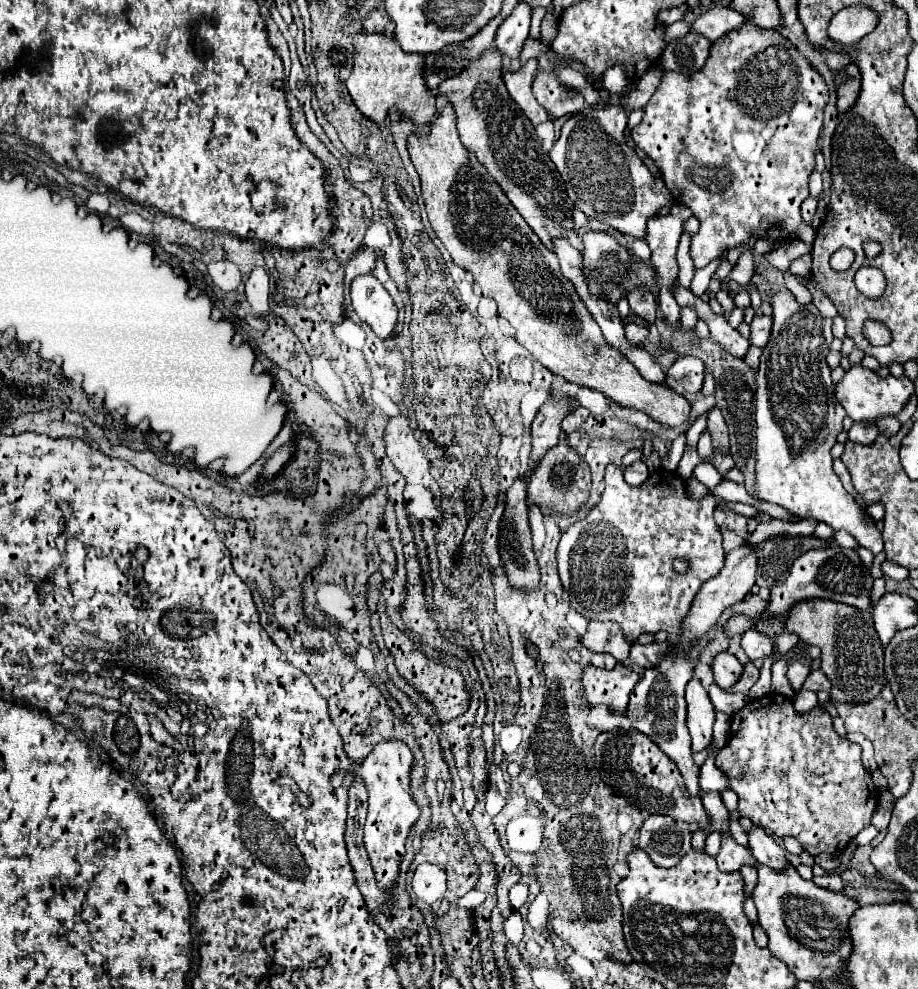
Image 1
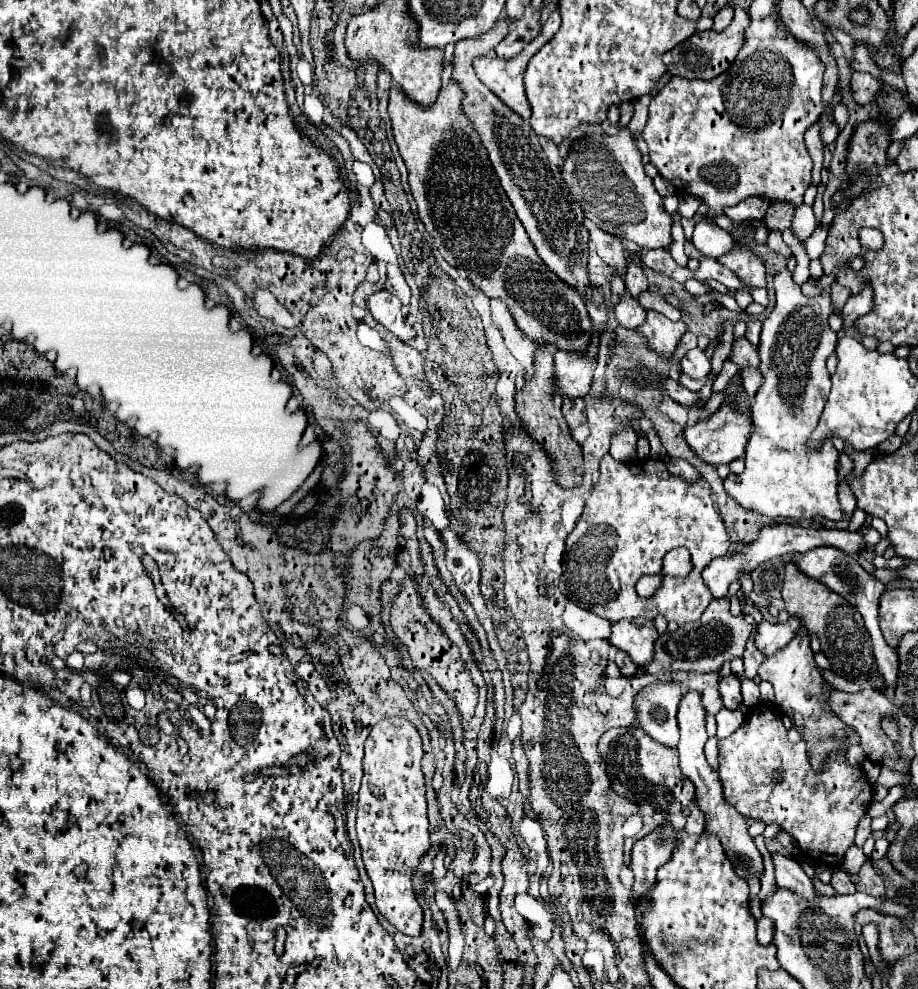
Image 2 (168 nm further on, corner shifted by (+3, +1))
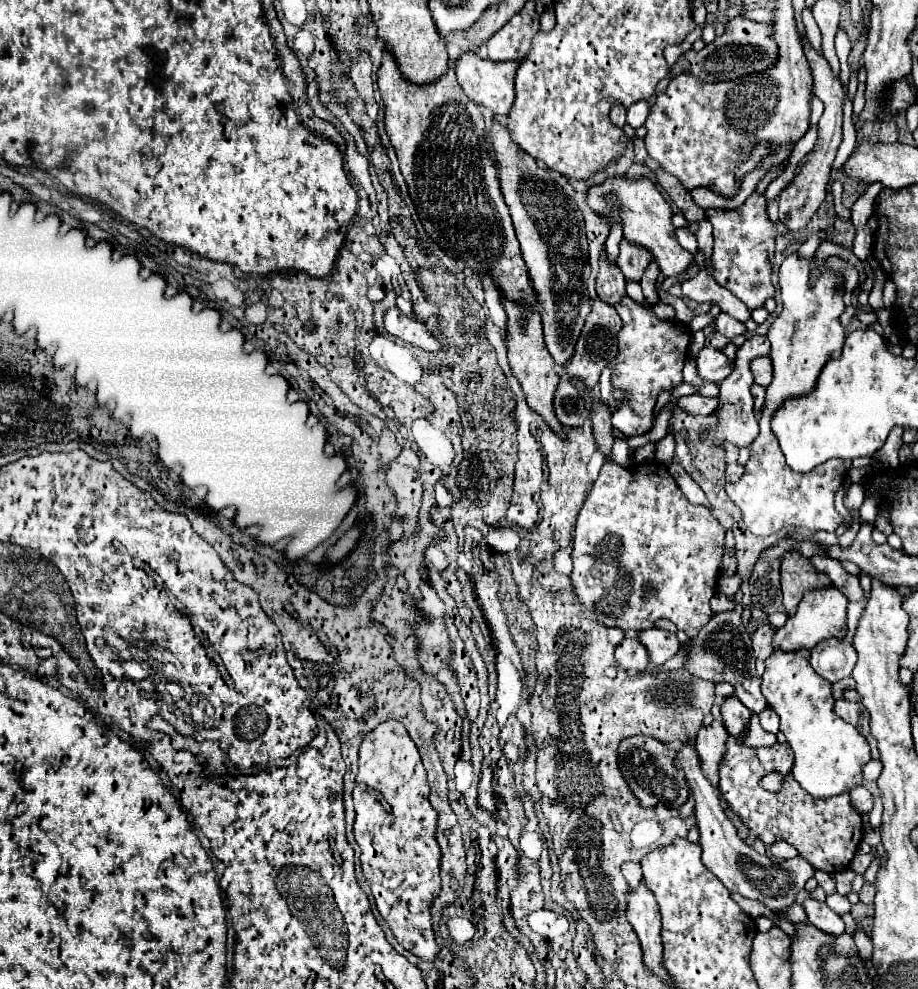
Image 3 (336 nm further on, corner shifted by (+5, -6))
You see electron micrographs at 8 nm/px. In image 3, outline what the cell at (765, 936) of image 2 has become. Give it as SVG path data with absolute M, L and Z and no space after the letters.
M797 903L792 904L785 912L779 912L779 914L775 915L792 923L805 922L807 920L803 907Z

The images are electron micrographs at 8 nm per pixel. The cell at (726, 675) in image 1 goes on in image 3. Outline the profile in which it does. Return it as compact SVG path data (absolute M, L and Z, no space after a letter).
M729 696L729 698L721 704L721 714L723 714L725 728L727 728L729 734L735 736L737 740L745 734L747 724L749 724L749 720L751 720L751 716L753 716L753 712L751 712L747 706L743 706L743 704L739 702L739 698L735 698L735 696Z

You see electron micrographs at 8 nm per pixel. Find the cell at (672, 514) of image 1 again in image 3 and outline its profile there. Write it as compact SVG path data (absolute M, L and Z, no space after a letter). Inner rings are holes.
M607 462L577 516L571 580L579 604L593 610L597 622L603 622L605 626L639 632L653 628L659 618L667 618L693 638L707 624L707 618L711 618L709 600L717 588L723 538L725 528L705 506L693 506L683 496L663 464L637 464L635 470L627 470L615 462ZM641 590L651 592L641 596Z

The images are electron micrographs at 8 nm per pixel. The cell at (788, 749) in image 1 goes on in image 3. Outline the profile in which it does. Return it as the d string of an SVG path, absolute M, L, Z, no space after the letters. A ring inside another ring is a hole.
M733 736L727 742L727 754L719 764L719 790L729 808L743 820L743 824L767 846L777 840L791 844L801 858L805 858L815 870L827 874L843 872L853 860L859 842L863 840L863 822L859 812L851 806L849 794L819 800L811 798L797 782L791 778L793 754L787 744L773 744L769 748L749 748L737 744ZM765 774L783 774L783 786L777 792L769 792L761 786Z

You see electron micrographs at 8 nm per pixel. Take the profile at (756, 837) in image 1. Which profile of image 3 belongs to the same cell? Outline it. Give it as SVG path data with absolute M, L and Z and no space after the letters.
M801 890L801 892L797 894L797 902L805 906L807 918L809 918L809 922L811 922L815 928L823 930L825 934L835 934L835 936L839 936L839 934L845 932L845 924L843 924L843 920L839 918L839 914L835 914L833 910L829 910L827 904L815 902L815 900L811 898L811 892Z

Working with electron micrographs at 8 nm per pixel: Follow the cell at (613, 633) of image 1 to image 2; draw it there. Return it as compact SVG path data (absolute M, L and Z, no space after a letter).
M621 619L611 623L609 643L619 651L625 651L633 663L645 665L653 657L653 643L657 641L657 631L649 619Z

